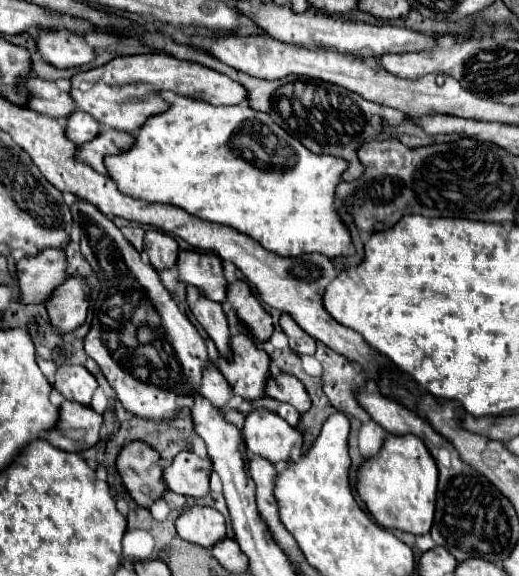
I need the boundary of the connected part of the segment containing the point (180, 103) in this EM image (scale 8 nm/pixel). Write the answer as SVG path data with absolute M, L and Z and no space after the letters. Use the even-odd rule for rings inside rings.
M162 92L162 98L170 102L170 110L148 118L138 130L136 144L128 152L104 160L110 178L122 192L138 196L140 200L178 206L202 220L230 224L238 228L238 232L258 240L266 250L284 258L312 252L328 258L354 254L350 230L334 206L336 186L342 172L348 168L346 160L310 152L274 124L270 116L250 106L212 106L204 100L192 100L174 92Z

